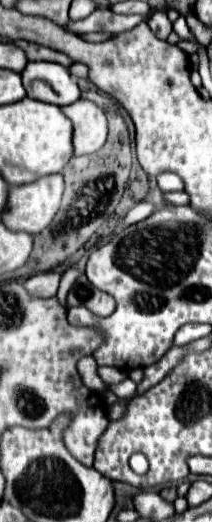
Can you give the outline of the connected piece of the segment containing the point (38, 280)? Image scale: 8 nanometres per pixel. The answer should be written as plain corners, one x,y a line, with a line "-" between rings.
47,271
47,273
37,273
37,275
29,277
23,285
25,285
25,289
29,289
29,293
33,293
37,297
53,297
59,289
59,279
61,279
59,273

